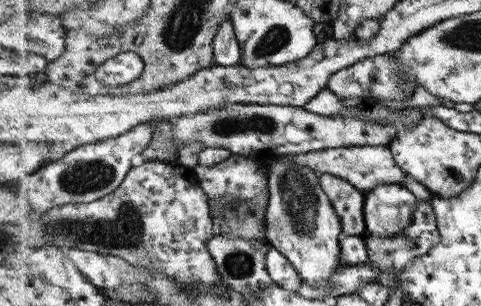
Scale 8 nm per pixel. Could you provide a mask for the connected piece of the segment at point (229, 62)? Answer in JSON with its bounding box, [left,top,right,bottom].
[214,20,244,66]

